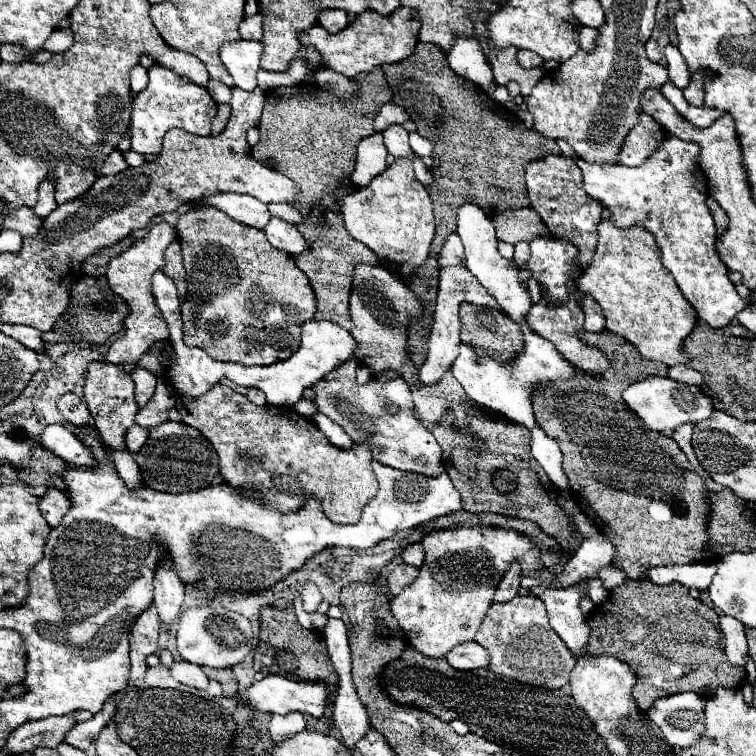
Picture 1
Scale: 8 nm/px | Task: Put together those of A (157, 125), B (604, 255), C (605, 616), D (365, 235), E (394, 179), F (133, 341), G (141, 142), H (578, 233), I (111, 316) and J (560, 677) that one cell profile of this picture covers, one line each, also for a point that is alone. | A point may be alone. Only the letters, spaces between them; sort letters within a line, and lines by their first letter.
A G
B
C
D E
F
H
I
J

